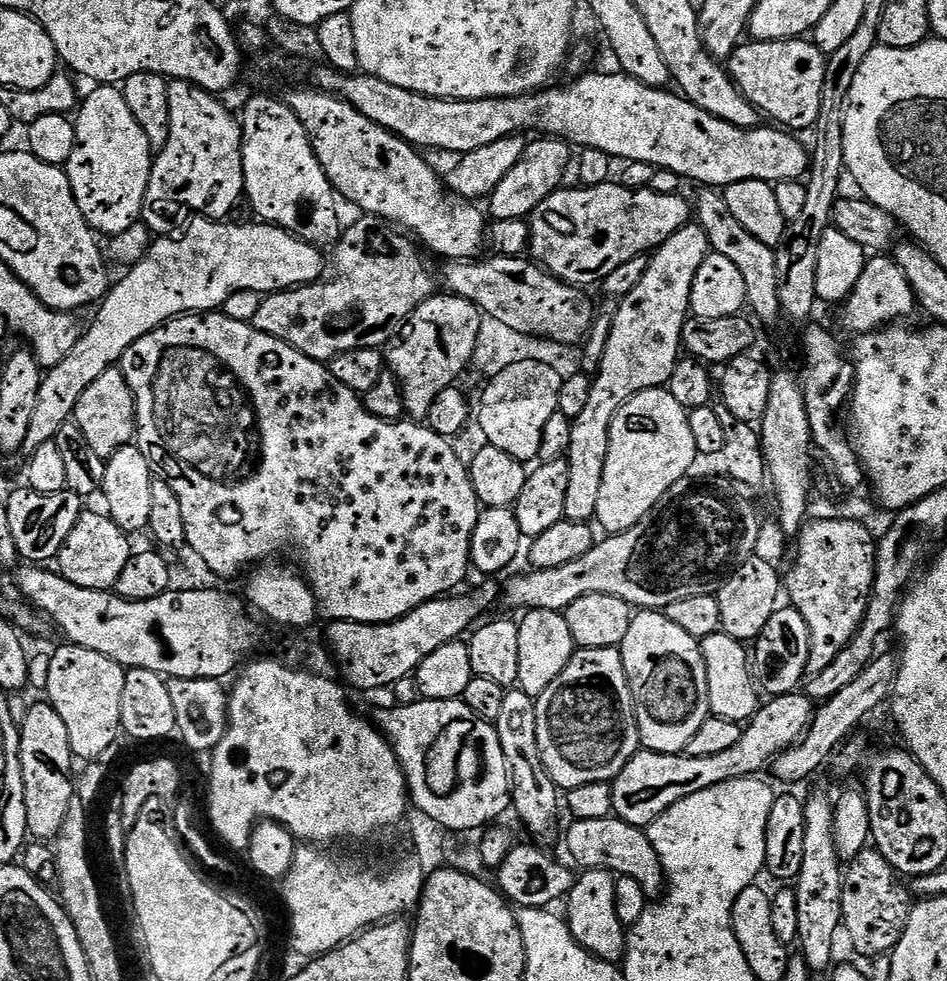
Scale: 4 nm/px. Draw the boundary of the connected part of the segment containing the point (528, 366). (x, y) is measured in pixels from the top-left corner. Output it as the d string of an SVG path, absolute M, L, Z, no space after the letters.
M528 361L512 365L491 377L488 389L478 400L478 420L484 440L498 450L506 450L510 458L521 462L536 460L542 446L542 430L558 410L558 398L565 379L557 371L540 362Z

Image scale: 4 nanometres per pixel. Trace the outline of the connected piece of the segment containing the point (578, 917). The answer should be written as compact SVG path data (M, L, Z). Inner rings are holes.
M590 868L581 871L575 877L572 889L566 897L568 912L566 919L570 934L574 934L576 941L600 960L619 961L624 954L626 926L618 918L616 905L616 881L613 873L601 868Z

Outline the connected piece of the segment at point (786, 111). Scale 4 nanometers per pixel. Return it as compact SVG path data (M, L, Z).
M808 38L744 42L726 61L744 97L769 121L788 130L813 127L819 121L827 65L826 53Z

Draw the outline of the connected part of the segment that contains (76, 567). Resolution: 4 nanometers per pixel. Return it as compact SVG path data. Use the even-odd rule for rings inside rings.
M81 512L74 530L70 530L70 538L66 538L60 551L58 571L74 582L74 586L112 590L118 582L118 574L122 574L126 562L132 557L134 545L128 541L131 540L129 533L123 532L111 516L100 512Z

